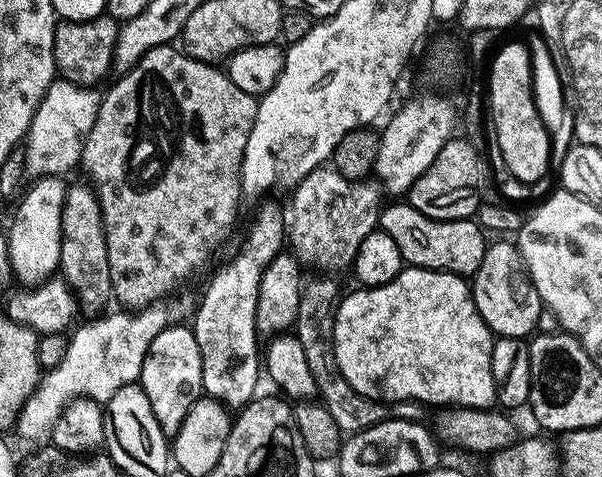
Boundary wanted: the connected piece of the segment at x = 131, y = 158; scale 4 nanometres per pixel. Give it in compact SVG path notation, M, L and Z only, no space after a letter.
M175 45L159 46L158 48L150 48L150 52L146 52L138 61L136 67L129 70L127 74L119 75L115 79L117 82L109 88L101 97L100 107L98 108L98 116L94 120L94 128L90 128L90 132L84 137L84 157L82 159L82 170L88 173L87 181L90 183L92 190L95 191L96 200L100 205L102 214L102 224L104 226L104 236L106 238L106 256L110 256L110 280L112 281L112 297L117 303L121 302L121 307L127 308L129 311L137 312L145 307L159 303L164 300L167 294L172 294L199 266L204 266L208 262L208 257L215 252L220 246L220 241L227 236L232 230L232 225L236 222L236 209L240 206L240 198L242 199L242 191L240 189L240 169L242 168L242 160L246 152L246 140L250 140L250 128L254 128L254 120L256 119L256 108L258 98L255 94L247 94L242 92L242 88L238 88L238 84L234 84L234 80L228 78L227 73L223 69L217 68L215 65L200 62L197 58L192 58L185 54L183 49L177 48Z

